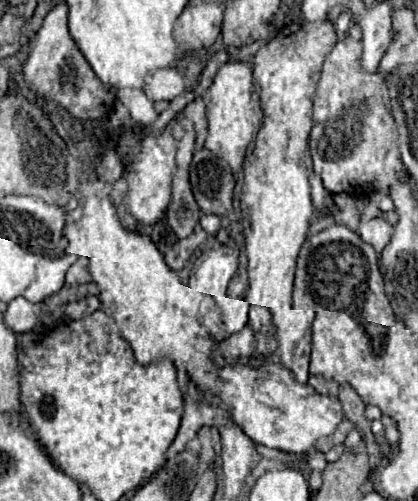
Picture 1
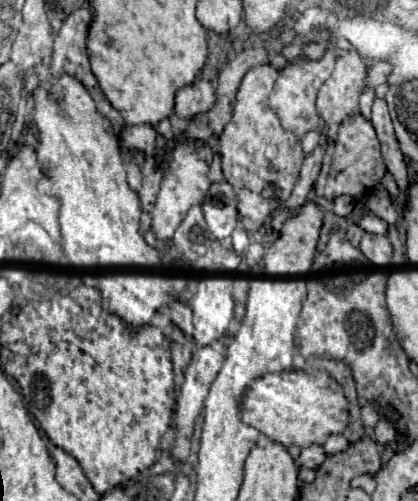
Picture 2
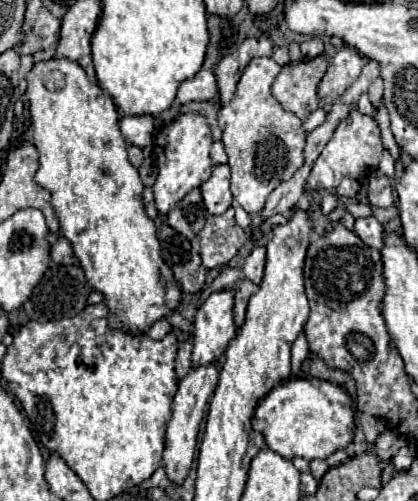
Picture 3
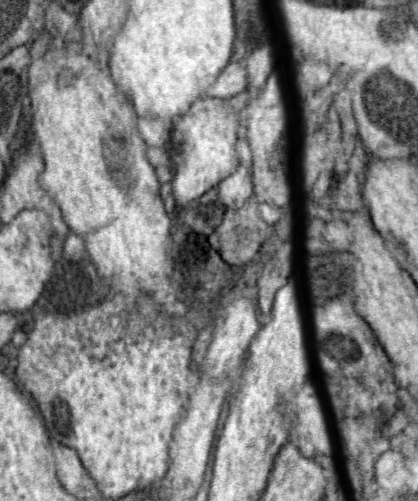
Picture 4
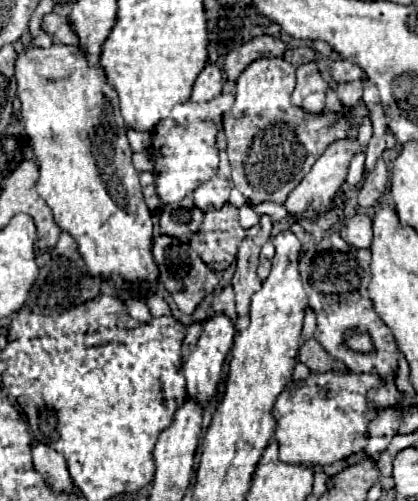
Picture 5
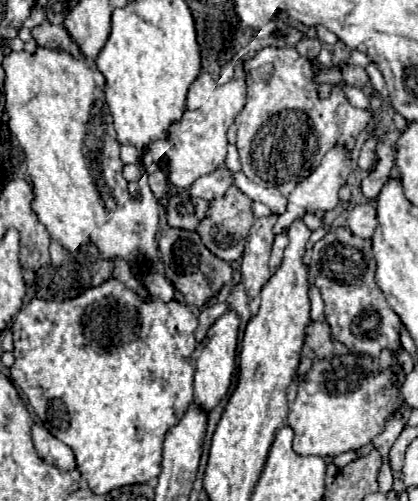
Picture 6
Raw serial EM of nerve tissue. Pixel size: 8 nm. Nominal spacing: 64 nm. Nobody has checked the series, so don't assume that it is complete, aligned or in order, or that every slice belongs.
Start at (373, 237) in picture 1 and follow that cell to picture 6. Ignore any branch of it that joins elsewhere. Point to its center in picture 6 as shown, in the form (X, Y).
(364, 221)

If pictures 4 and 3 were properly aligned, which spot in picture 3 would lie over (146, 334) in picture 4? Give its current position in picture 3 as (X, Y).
(135, 336)

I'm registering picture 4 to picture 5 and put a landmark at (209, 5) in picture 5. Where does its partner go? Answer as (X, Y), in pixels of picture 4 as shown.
(238, 0)

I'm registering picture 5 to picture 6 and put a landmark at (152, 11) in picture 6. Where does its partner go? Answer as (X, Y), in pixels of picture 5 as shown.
(161, 0)

